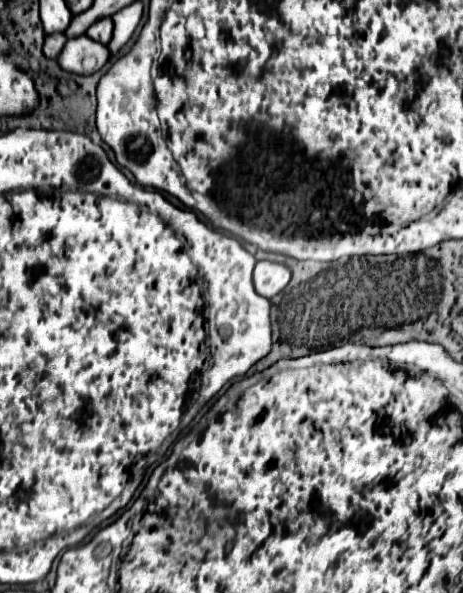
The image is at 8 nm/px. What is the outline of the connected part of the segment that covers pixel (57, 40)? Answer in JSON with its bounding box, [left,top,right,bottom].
[44,34,66,58]

